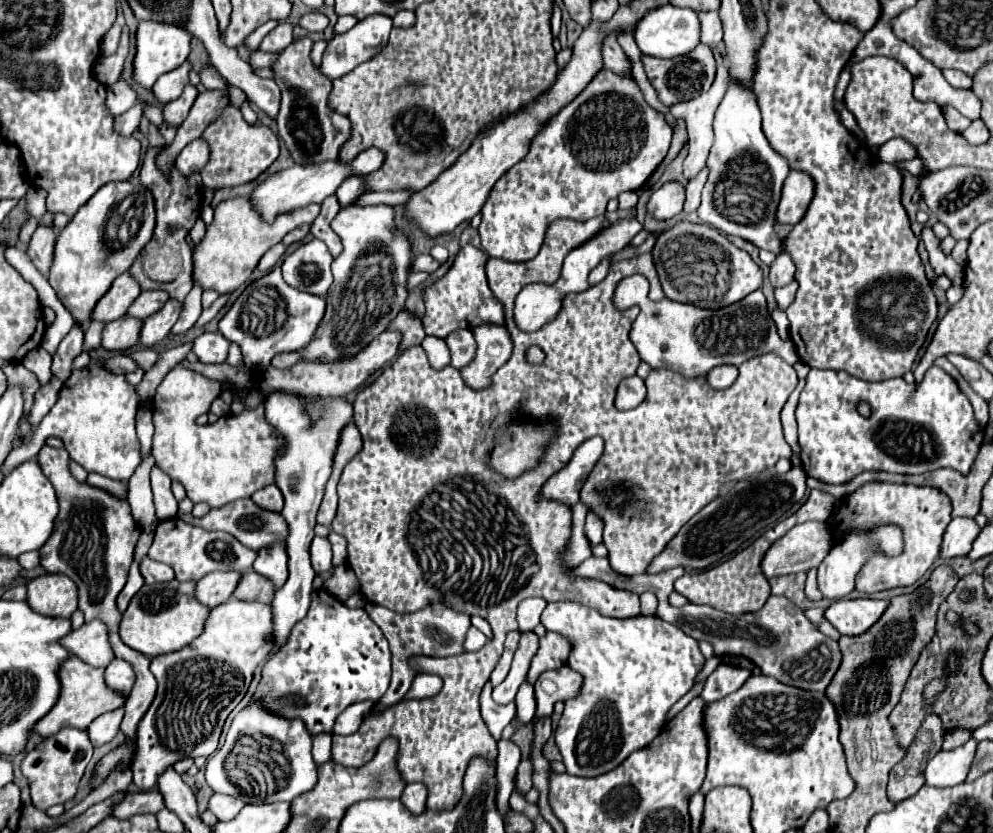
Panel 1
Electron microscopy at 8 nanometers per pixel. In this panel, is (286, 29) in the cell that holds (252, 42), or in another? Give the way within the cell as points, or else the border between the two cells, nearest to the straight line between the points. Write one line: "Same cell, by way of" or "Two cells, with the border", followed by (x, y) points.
Two cells, with the border (259, 49), (264, 36), (273, 29), (276, 29), (279, 23)

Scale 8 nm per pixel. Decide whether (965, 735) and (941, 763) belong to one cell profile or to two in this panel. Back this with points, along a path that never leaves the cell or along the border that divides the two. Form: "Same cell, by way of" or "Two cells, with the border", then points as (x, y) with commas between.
Two cells, with the border (941, 749), (945, 751), (955, 750), (958, 746), (962, 746), (968, 740), (973, 739)

